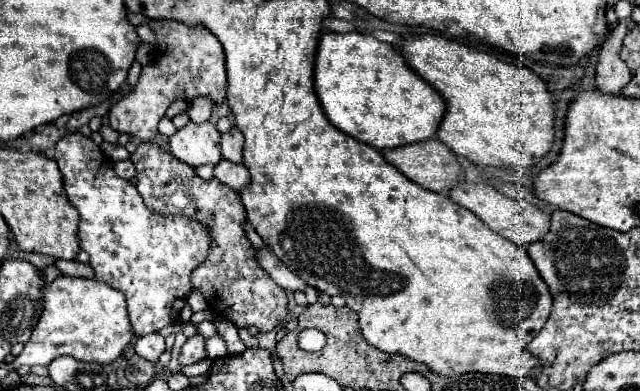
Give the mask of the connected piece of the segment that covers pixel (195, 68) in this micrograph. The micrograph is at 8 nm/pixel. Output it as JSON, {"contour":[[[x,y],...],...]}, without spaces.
{"contour":[[[149,21],[151,29],[157,35],[157,43],[159,43],[159,53],[155,59],[155,65],[145,65],[141,71],[141,77],[137,81],[137,85],[123,95],[109,111],[109,127],[115,129],[117,133],[127,133],[129,137],[137,137],[143,141],[151,141],[157,135],[157,123],[161,121],[161,117],[165,115],[167,107],[171,105],[173,99],[181,97],[183,101],[193,101],[197,95],[209,95],[215,99],[215,103],[225,101],[225,55],[223,55],[223,47],[217,41],[215,35],[211,35],[207,29],[203,27],[187,27],[181,25],[177,21]]]}

